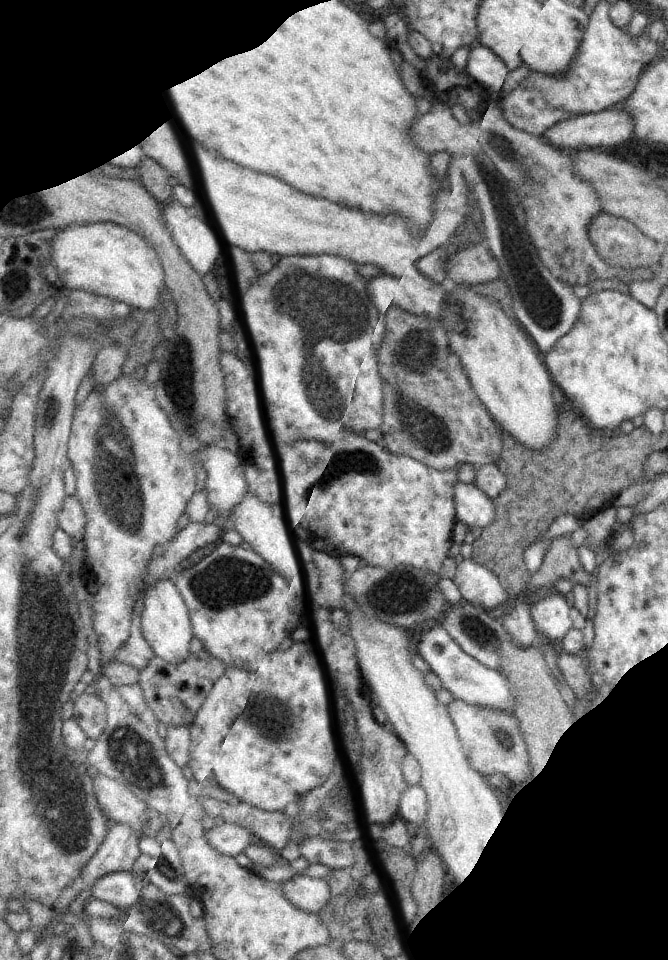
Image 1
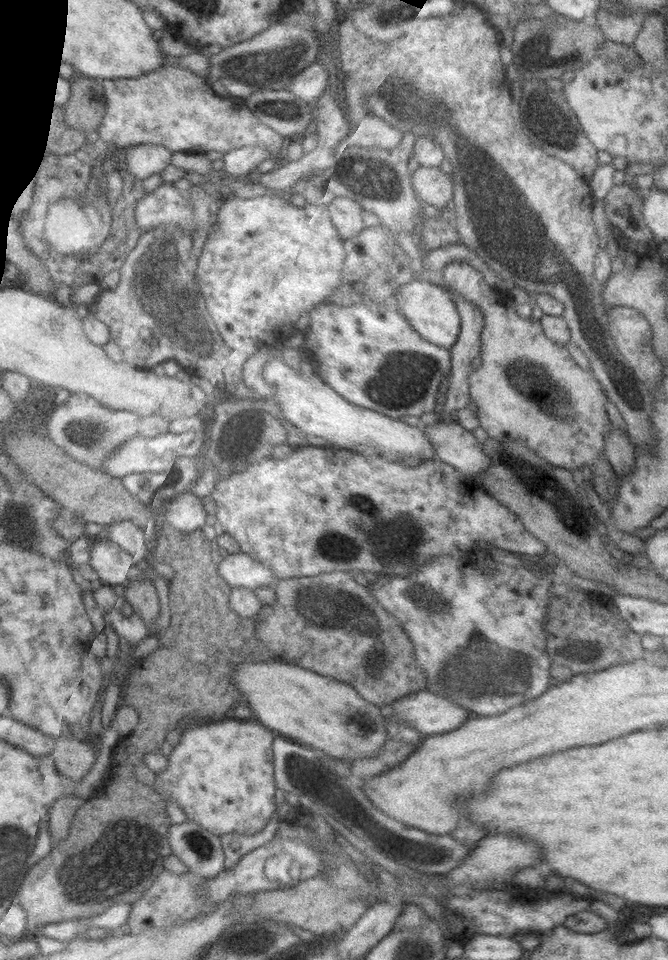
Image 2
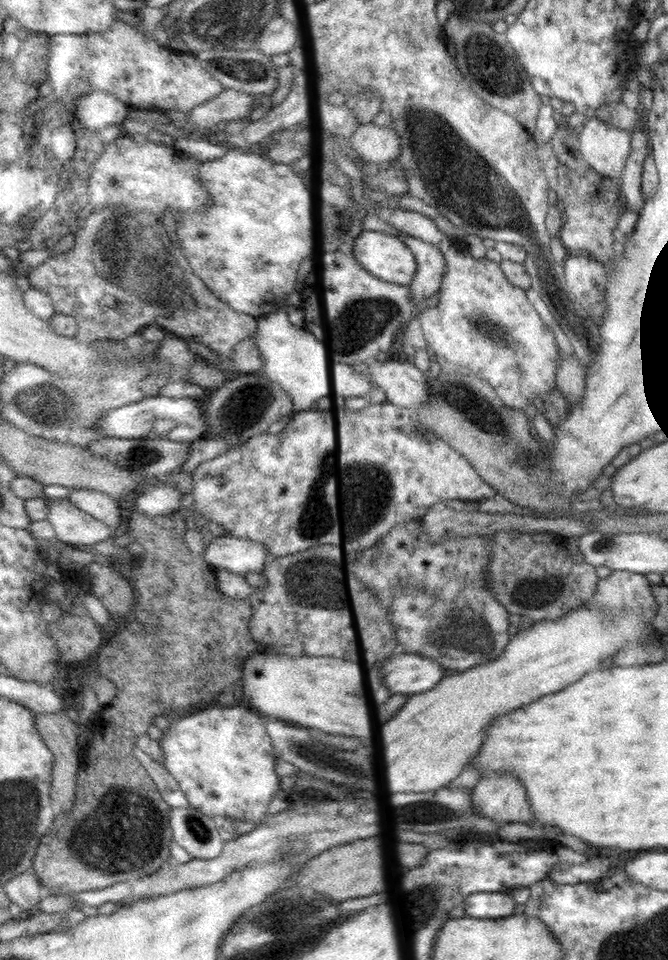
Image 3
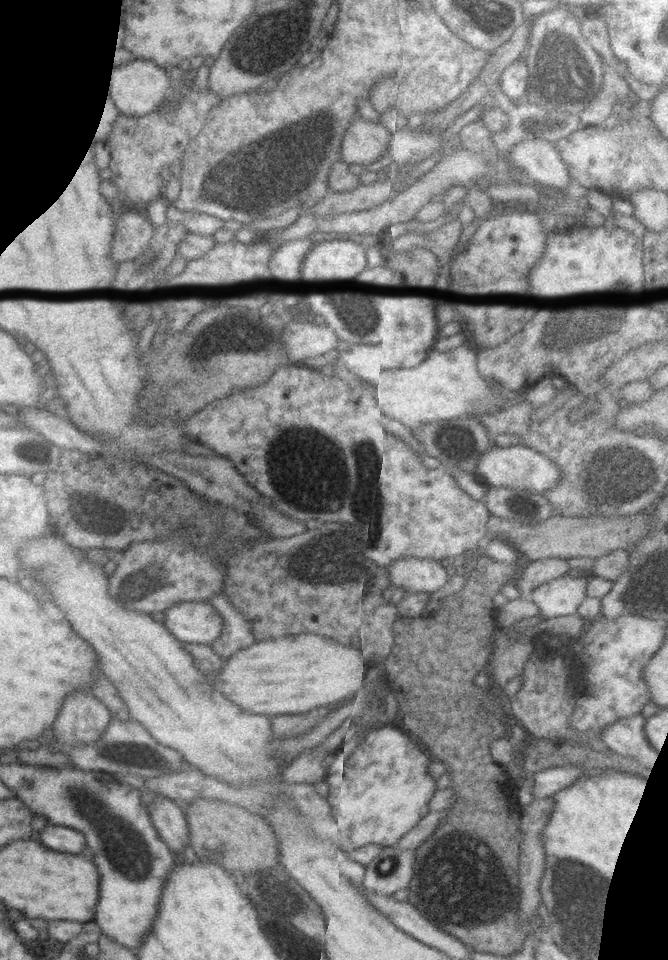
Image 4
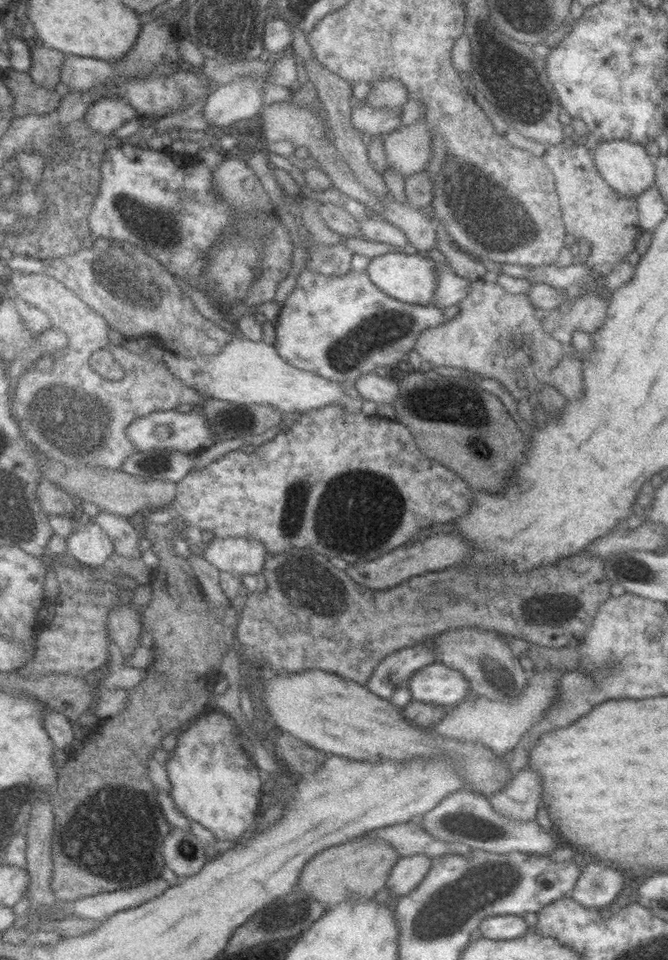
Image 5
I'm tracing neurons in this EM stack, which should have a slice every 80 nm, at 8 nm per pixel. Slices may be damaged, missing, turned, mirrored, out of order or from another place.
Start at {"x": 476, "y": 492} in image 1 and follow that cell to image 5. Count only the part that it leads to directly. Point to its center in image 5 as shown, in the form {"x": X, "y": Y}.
{"x": 244, "y": 557}

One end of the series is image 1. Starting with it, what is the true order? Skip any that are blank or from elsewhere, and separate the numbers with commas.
1, 2, 3, 4, 5

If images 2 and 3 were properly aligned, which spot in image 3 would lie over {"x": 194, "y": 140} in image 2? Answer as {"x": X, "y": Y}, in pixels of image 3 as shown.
{"x": 144, "y": 95}

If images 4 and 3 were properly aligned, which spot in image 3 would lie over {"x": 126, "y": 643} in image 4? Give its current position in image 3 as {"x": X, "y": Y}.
{"x": 479, "y": 705}

